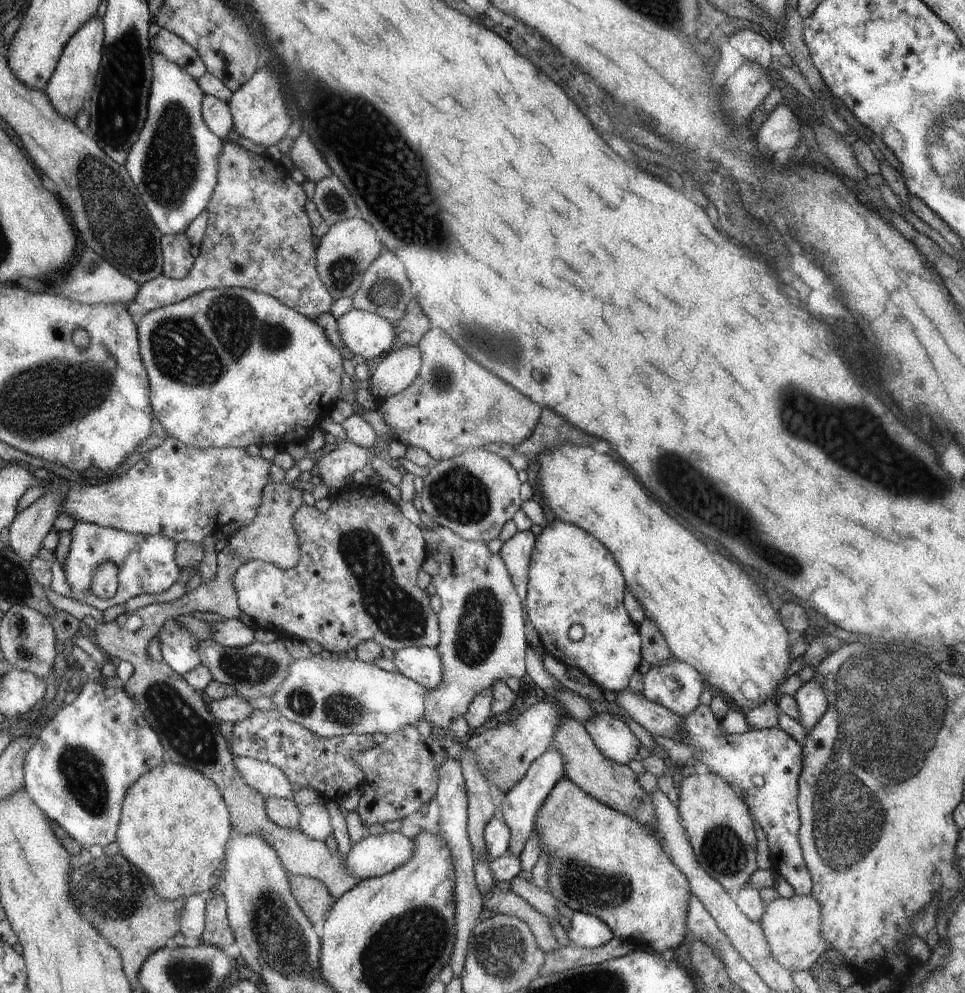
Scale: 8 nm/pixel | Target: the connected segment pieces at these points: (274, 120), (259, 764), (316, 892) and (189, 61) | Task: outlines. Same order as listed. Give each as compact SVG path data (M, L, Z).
M262 68L256 71L238 91L233 92L229 105L234 117L235 129L240 136L248 138L256 144L262 144L266 148L278 144L286 136L292 120L286 109L287 102L284 102L279 88L280 84L276 78L272 78L270 70Z
M233 755L233 763L243 781L266 799L274 797L293 800L292 783L280 767L240 755Z
M290 874L291 893L302 906L302 909L322 926L322 916L326 912L328 906L332 903L330 890L323 881L316 877Z
M161 28L152 38L152 47L186 69L197 81L207 71L203 57L187 40L172 31Z

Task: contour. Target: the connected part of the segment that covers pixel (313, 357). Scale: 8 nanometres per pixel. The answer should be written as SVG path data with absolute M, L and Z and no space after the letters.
M242 287L206 289L180 302L147 311L138 324L138 331L140 352L144 364L147 365L148 376L151 376L152 408L155 410L156 418L160 420L168 435L175 436L180 439L180 442L191 447L199 449L210 447L245 448L250 444L256 444L261 448L263 445L282 442L283 448L288 442L304 442L308 438L310 430L318 424L318 420L322 416L328 416L330 408L338 400L352 404L357 409L357 412L354 413L358 415L361 415L361 411L364 411L368 406L366 403L360 403L353 392L344 390L344 386L340 382L340 376L345 374L344 368L342 368L344 366L342 354L338 352L336 346L330 344L326 332L318 325L317 321L296 312L296 309L285 305L281 300L268 293Z

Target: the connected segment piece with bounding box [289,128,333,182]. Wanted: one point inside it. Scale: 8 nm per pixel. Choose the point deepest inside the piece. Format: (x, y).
(306, 156)

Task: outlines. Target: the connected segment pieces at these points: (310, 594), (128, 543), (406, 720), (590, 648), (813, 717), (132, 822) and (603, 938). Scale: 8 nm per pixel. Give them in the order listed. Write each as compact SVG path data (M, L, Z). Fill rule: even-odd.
M368 483L342 488L330 496L330 501L326 512L320 512L314 505L302 504L293 514L301 550L299 563L294 568L281 569L278 565L254 559L236 569L233 585L241 610L258 628L270 630L279 638L316 640L332 654L348 653L367 640L390 648L394 653L406 647L438 647L442 638L438 615L430 605L431 596L416 583L418 571L428 557L419 526L404 517L397 504L386 500L384 492Z
M77 521L72 531L73 542L64 571L71 586L72 597L76 601L104 611L116 604L126 604L130 598L138 594L163 593L179 580L181 568L175 561L178 542L172 537L134 534L90 521ZM112 560L121 568L121 585L116 596L104 599L93 591L95 575L104 563Z
M318 654L292 662L288 676L270 698L288 720L321 737L374 732L388 736L405 727L416 727L424 719L425 697L429 692L398 671L386 672L360 659L324 659Z
M554 519L536 537L525 596L528 618L538 631L542 650L566 666L582 670L601 691L626 689L643 659L642 633L629 617L624 592L626 584L616 560L583 528ZM574 624L584 629L579 641L568 636Z
M813 678L805 682L793 697L796 699L799 710L798 722L805 731L810 732L827 712L829 707L827 692L823 684Z
M164 760L151 771L144 773L144 780L128 792L119 830L121 851L132 864L144 871L152 880L156 892L164 899L178 899L211 892L222 885L225 874L225 849L232 830L232 816L219 785L204 773Z
M580 910L574 911L567 935L572 946L583 949L602 947L615 936L605 921Z

